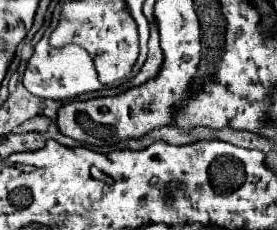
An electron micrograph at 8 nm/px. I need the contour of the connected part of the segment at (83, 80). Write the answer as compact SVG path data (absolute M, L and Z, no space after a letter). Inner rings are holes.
M44 33L44 37L34 47L34 53L24 71L24 79L22 79L24 87L32 91L32 95L38 95L44 99L56 99L56 101L66 101L82 93L98 91L100 81L96 77L96 69L94 69L94 63L90 61L90 55L88 53L62 53L62 49L54 49L48 45L48 37L50 35Z

